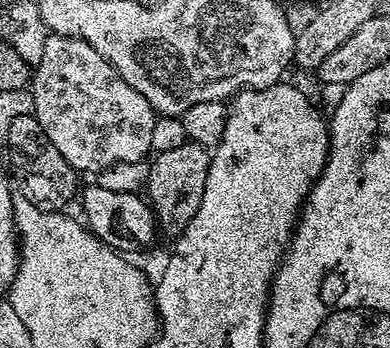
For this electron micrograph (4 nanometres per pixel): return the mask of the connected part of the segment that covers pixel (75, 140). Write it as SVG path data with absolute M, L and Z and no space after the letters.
M53 33L48 35L45 53L33 70L33 78L30 82L30 92L34 99L33 116L38 119L38 123L41 124L46 135L49 136L51 143L54 144L59 152L61 152L62 157L66 159L69 168L75 169L78 173L83 173L84 171L86 173L92 173L92 175L98 175L120 162L138 162L145 160L147 155L151 152L152 131L154 130L155 121L158 116L155 109L150 107L150 103L147 102L144 95L139 94L138 91L134 90L134 87L130 87L125 80L122 80L117 75L116 68L113 67L104 56L98 54L98 51L94 51L88 43L79 37L58 36Z

